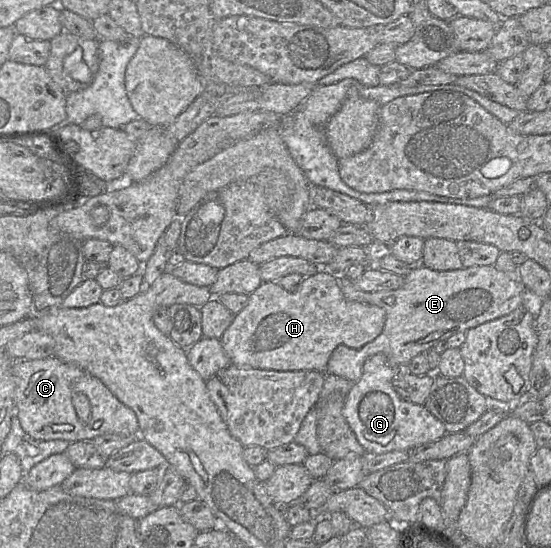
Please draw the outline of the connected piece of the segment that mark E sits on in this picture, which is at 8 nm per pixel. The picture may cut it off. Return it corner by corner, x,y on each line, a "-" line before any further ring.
419,264
412,267
404,277
404,284
395,290
365,292
343,275
340,285
346,299
376,305
386,313
383,330
373,341
358,349
339,345
328,360
325,374
343,377
352,383
360,379
365,360
377,353
384,354
393,368
406,368
412,358
434,348
440,341
505,316
525,300
525,289
518,274
508,275
494,265
434,271

